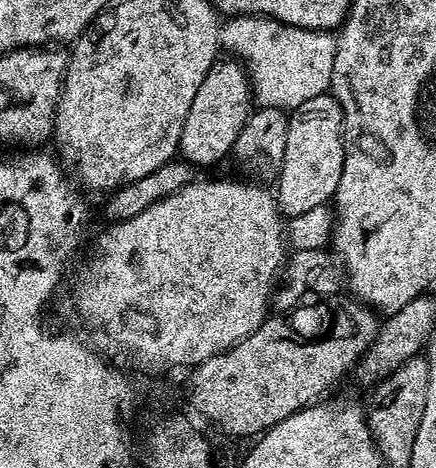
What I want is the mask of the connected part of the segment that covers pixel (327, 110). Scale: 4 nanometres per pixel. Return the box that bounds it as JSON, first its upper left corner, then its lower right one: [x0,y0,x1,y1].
[277,92,345,218]

